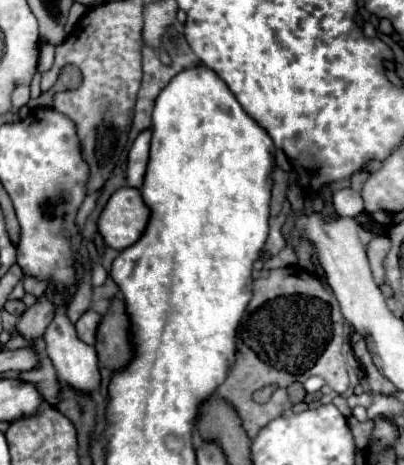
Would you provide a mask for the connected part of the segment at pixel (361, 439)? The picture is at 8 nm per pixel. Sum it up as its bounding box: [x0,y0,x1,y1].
[348,421,374,449]

